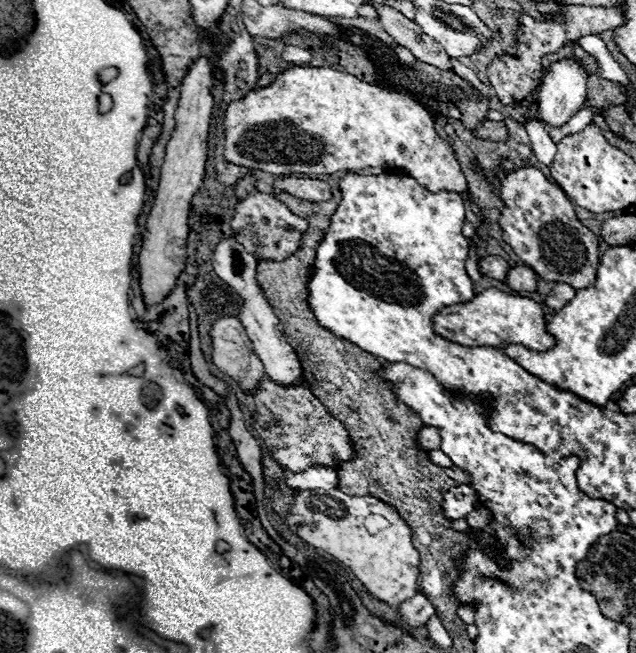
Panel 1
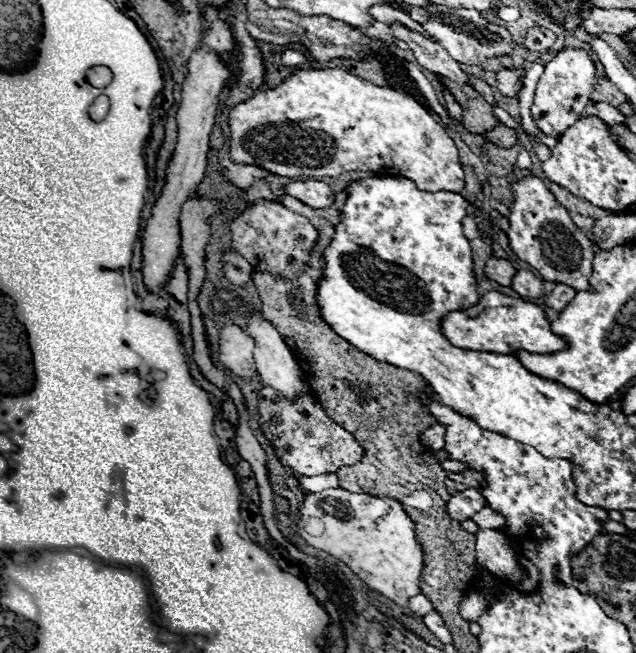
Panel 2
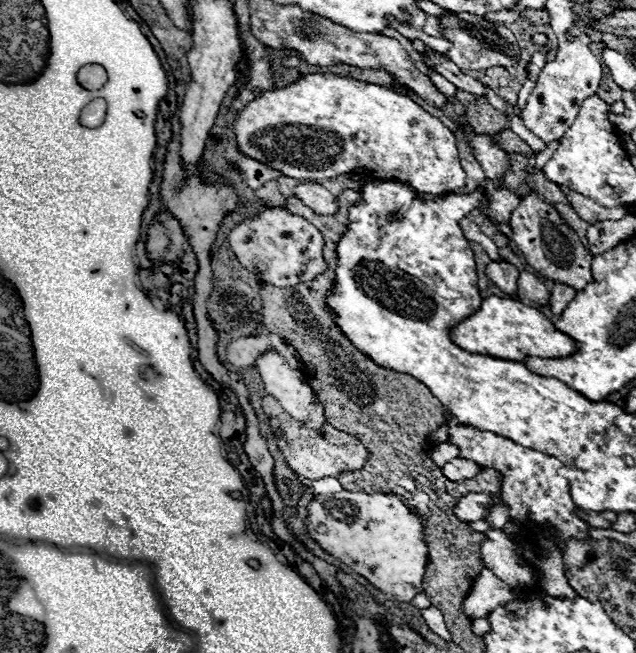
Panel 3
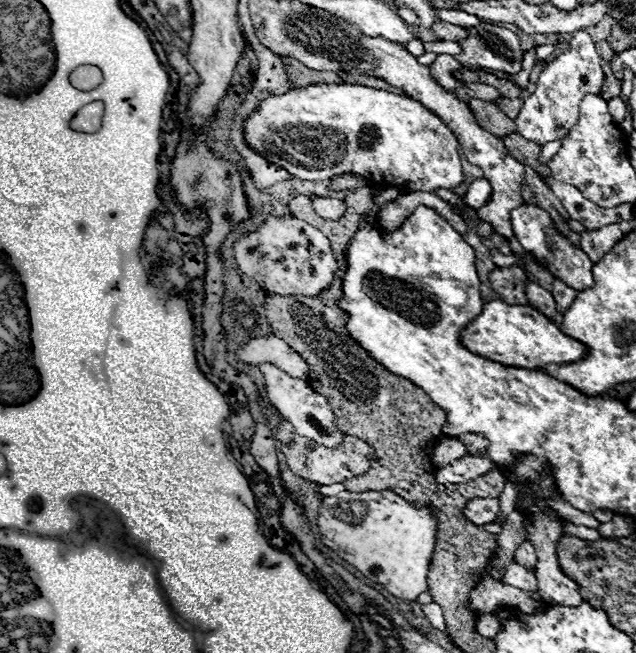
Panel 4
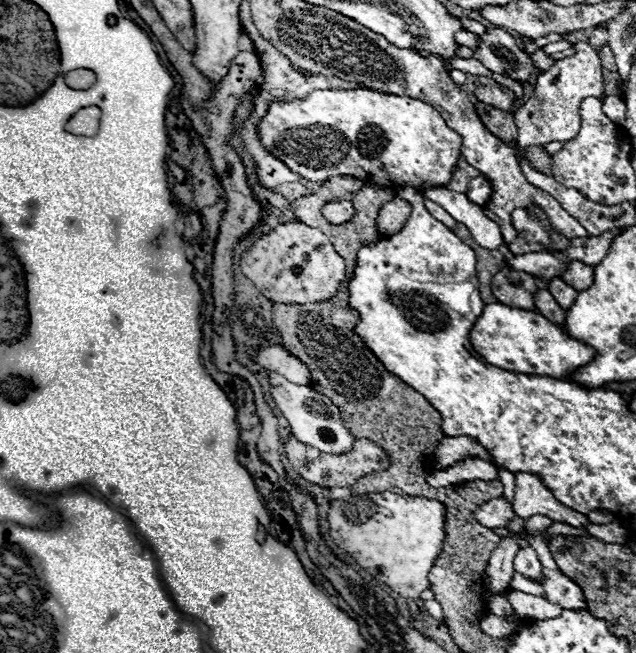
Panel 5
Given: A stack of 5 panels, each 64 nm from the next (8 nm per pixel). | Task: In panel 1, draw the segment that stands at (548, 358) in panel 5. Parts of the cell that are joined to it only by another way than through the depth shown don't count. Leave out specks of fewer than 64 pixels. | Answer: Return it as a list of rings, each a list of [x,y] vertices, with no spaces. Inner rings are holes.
[[[488,288],[476,294],[470,302],[442,308],[438,314],[434,314],[434,332],[464,346],[500,348],[504,342],[522,344],[528,350],[548,350],[554,346],[554,340],[546,332],[546,318],[540,304],[524,296],[506,294],[498,288]]]

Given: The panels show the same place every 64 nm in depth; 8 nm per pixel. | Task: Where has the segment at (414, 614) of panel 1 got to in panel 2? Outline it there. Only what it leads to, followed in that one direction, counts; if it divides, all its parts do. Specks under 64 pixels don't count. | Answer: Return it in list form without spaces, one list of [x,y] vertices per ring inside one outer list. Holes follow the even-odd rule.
[[[424,594],[414,596],[414,598],[408,602],[408,608],[410,608],[410,610],[412,610],[412,614],[414,614],[414,616],[418,616],[418,618],[424,618],[428,612],[432,612],[432,610],[434,610],[434,606],[430,604],[430,600],[428,600]]]

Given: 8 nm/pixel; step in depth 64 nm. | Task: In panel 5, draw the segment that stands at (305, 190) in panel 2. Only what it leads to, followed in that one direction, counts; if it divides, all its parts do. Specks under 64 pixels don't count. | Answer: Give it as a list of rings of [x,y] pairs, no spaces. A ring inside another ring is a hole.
[[[332,200],[322,206],[322,216],[330,220],[330,224],[344,224],[352,218],[352,214],[354,206],[350,204],[350,200]]]

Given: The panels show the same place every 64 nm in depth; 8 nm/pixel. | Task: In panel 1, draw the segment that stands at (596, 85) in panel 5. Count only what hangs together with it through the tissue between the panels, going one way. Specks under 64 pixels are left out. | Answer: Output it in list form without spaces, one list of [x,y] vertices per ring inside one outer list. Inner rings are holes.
[[[564,58],[552,64],[536,94],[540,120],[552,128],[566,124],[586,100],[586,72],[580,60]]]

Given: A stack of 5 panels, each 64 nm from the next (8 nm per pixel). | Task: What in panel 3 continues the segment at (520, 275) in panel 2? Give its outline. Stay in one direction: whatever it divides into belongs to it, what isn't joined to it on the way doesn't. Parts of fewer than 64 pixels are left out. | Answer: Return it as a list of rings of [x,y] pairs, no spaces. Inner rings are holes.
[[[522,270],[518,276],[518,294],[524,296],[530,302],[538,302],[538,304],[546,304],[548,306],[548,298],[550,292],[546,290],[544,282],[540,282],[534,274]]]

